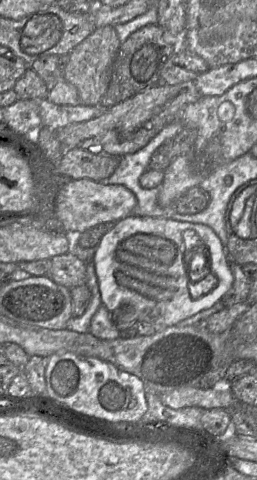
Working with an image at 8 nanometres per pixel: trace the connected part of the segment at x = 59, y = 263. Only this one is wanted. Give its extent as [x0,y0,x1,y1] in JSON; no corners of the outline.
[50,253,87,290]

